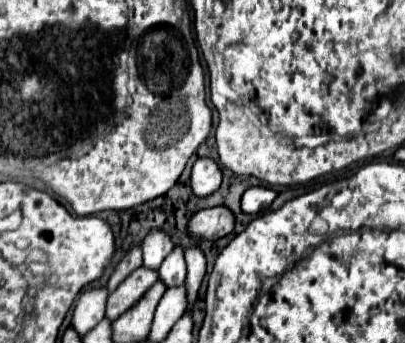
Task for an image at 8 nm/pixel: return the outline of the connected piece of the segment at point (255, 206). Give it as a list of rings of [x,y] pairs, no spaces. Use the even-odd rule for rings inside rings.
[[[249,187],[243,193],[241,209],[245,213],[261,213],[261,211],[269,209],[269,205],[273,203],[275,197],[277,197],[277,193],[273,189],[267,189],[267,187]]]

